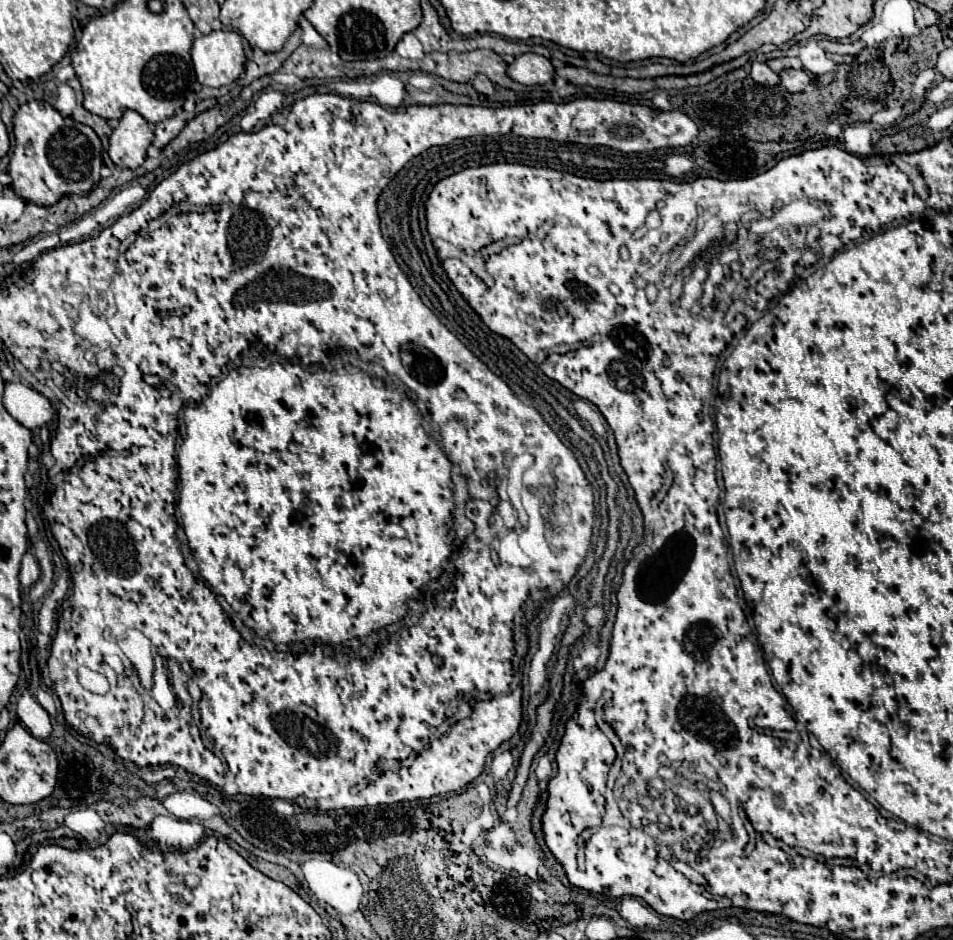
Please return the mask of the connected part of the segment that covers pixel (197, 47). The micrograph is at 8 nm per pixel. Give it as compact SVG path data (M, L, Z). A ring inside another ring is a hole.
M218 30L198 36L190 54L198 82L210 88L232 84L246 62L242 36L236 30Z

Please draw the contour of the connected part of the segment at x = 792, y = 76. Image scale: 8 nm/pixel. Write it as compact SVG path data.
M782 70L780 74L780 86L784 86L788 92L802 92L808 84L810 84L810 78L804 70Z

